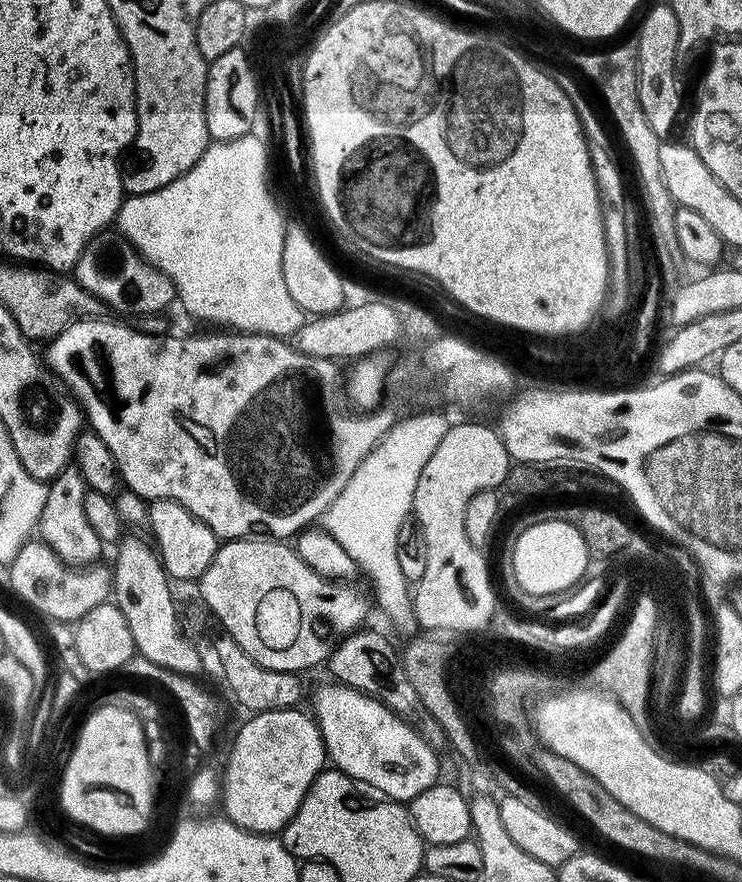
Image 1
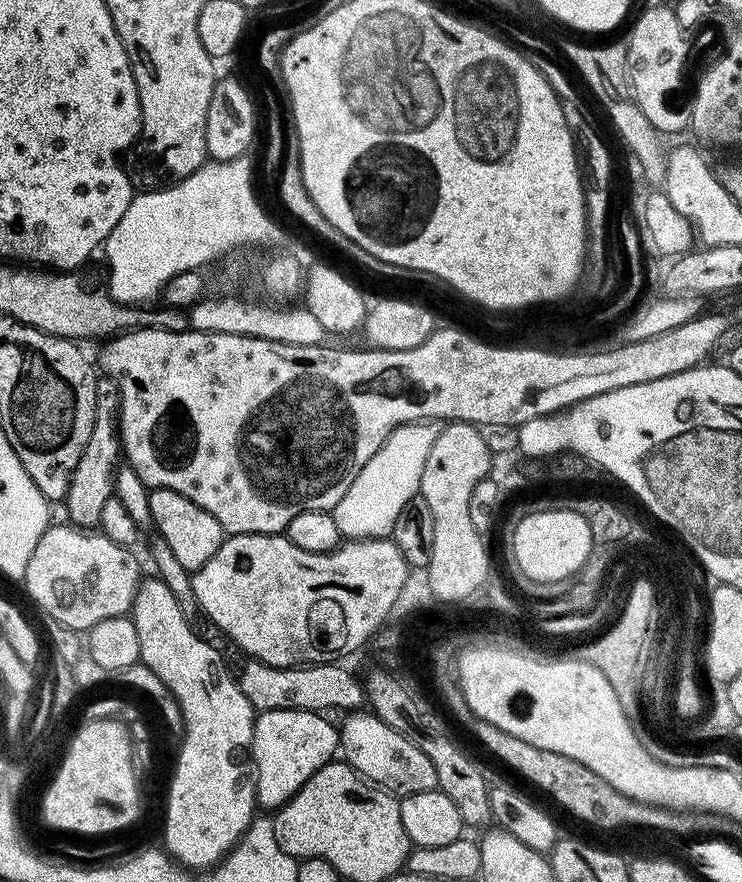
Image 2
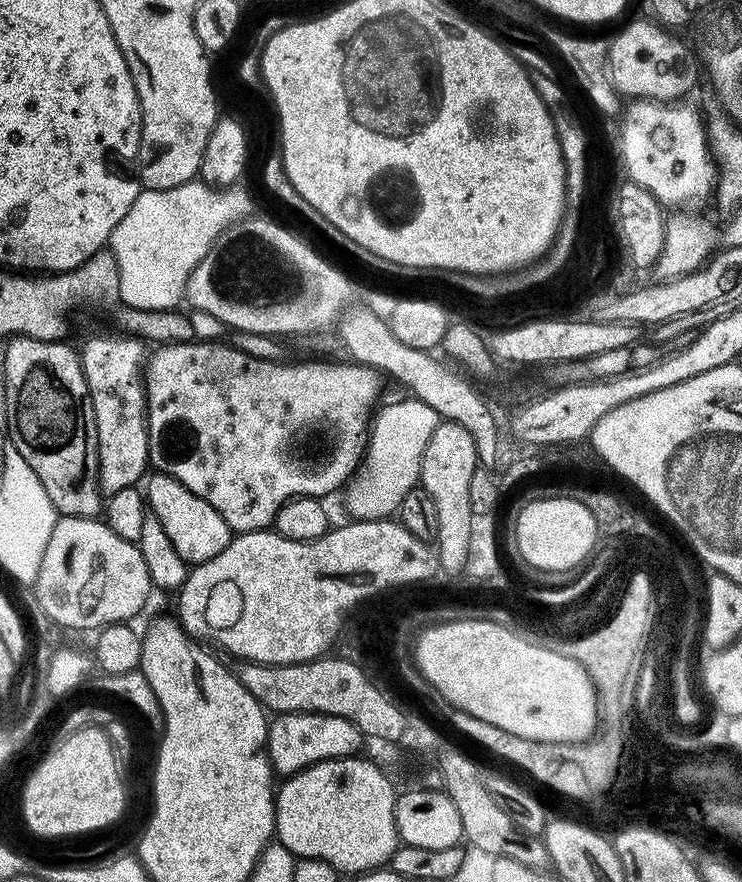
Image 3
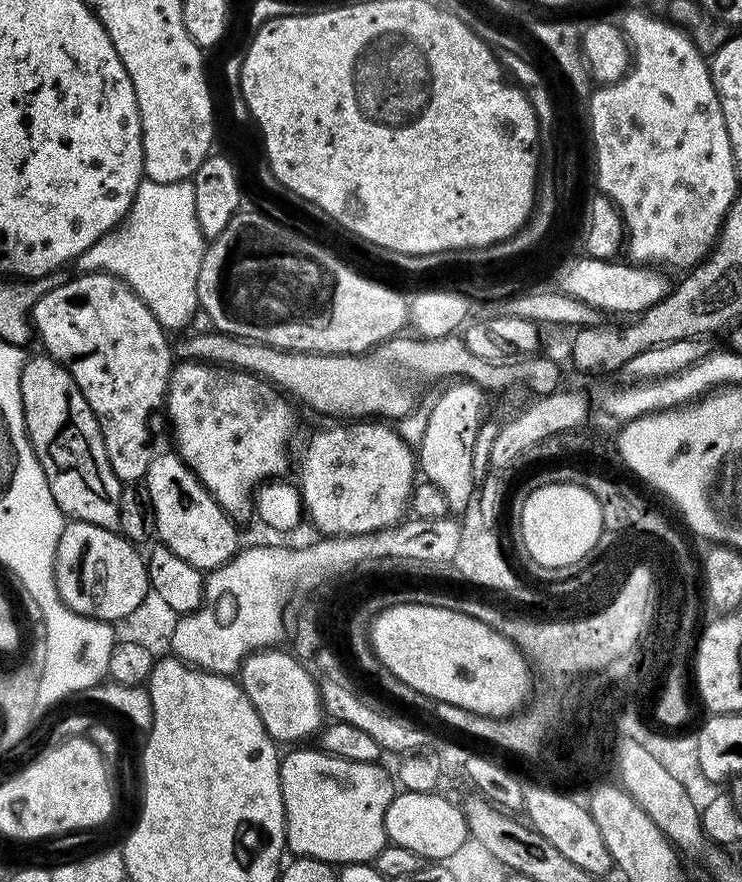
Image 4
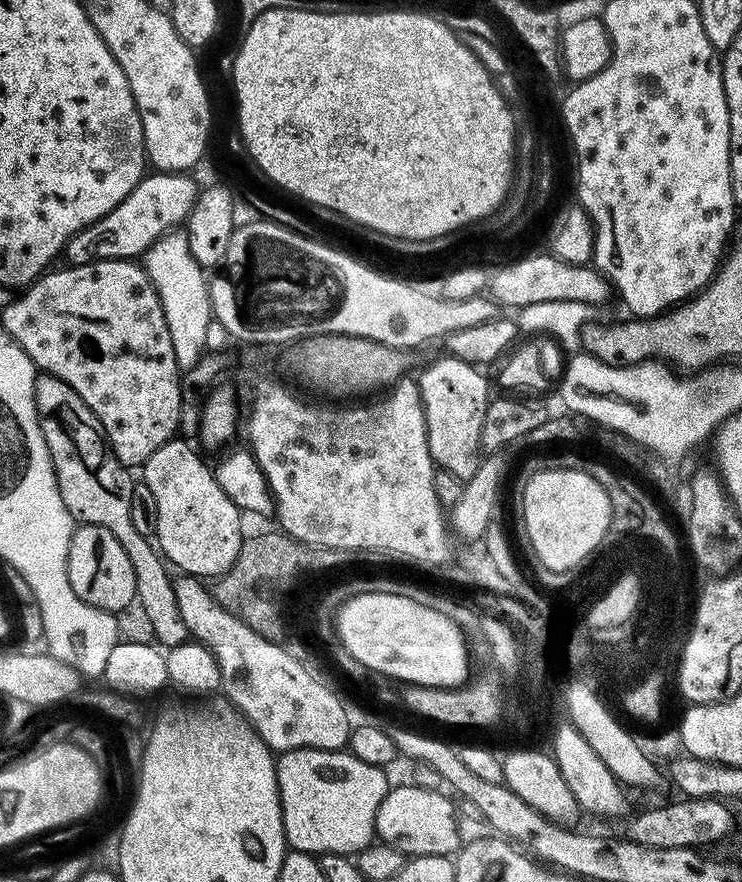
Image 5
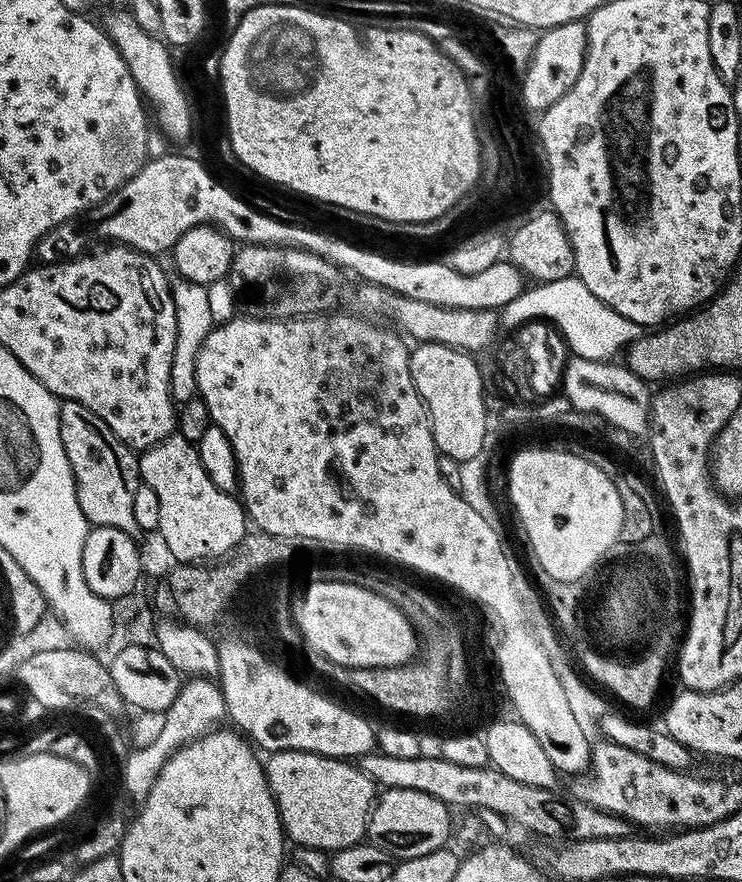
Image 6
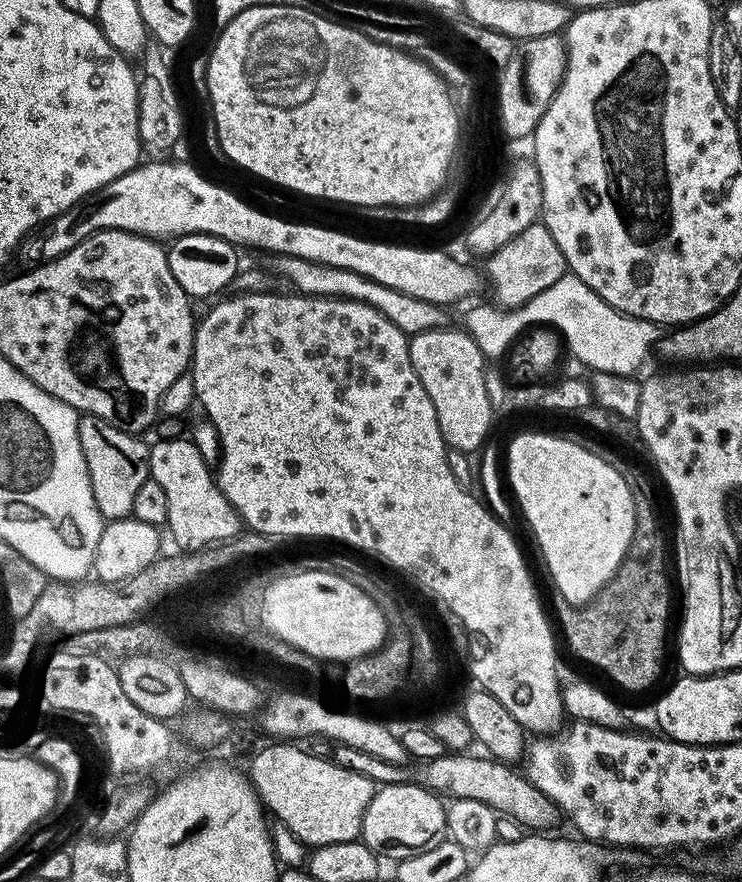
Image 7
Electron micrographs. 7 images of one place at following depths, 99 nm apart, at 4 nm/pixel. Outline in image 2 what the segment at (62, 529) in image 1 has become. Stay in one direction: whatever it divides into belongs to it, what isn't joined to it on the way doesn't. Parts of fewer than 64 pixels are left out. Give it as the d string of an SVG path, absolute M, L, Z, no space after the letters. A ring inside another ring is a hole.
M108 378L101 379L96 386L94 430L90 430L90 442L86 442L86 450L82 450L82 458L78 458L78 466L72 475L66 497L69 516L67 519L79 529L95 529L102 518L102 505L106 502L106 498L114 495L116 469L122 460L118 427L119 410L120 398L115 383Z

